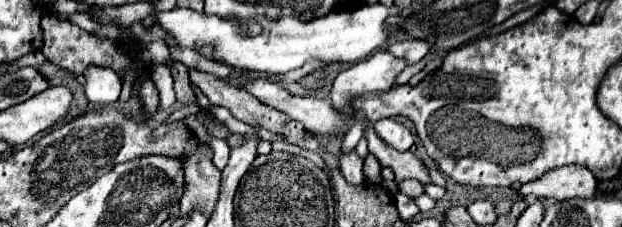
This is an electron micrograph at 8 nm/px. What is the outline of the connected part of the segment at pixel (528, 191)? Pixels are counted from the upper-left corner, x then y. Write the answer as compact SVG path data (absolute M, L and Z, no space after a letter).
M577 164L561 166L561 170L549 170L535 182L527 182L517 190L521 196L535 198L555 198L555 200L571 200L571 198L593 198L597 192L595 176Z

